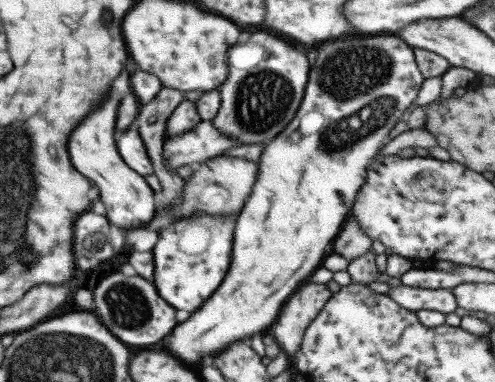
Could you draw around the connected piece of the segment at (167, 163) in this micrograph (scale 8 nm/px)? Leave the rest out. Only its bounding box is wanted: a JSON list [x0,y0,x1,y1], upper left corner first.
[134,88,242,211]

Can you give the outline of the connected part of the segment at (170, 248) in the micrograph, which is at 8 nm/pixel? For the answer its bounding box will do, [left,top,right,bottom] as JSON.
[151,212,238,312]

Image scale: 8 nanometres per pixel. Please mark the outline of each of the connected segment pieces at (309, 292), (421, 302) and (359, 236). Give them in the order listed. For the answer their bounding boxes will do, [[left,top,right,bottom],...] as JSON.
[[270,283,331,357],[388,285,458,316],[332,216,372,261]]

